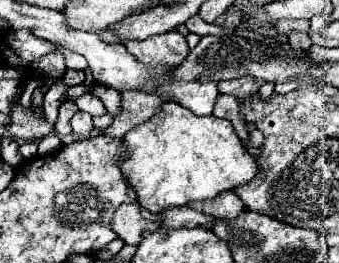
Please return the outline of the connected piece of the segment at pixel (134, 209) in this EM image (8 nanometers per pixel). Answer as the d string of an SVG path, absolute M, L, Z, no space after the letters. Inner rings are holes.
M131 202L131 204L123 204L119 206L119 210L115 210L111 228L113 232L125 242L125 244L139 244L143 238L145 230L157 230L161 226L161 222L149 222L141 216L141 206L139 202Z

